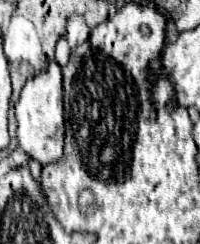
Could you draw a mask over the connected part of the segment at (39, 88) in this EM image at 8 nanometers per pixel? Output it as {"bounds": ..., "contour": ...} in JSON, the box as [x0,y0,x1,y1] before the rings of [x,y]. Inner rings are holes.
{"bounds":[16,59,64,165],"contour":[[[52,59],[44,71],[36,73],[22,87],[20,99],[16,101],[18,121],[18,147],[42,165],[58,161],[64,145],[64,109],[62,109],[62,69]]]}

